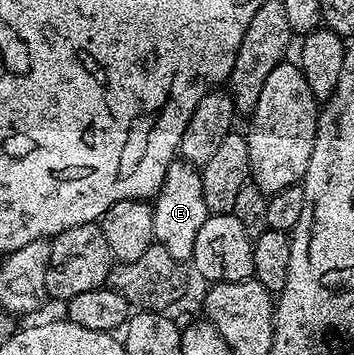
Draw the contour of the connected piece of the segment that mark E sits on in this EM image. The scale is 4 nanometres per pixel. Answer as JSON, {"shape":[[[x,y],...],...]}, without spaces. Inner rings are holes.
{"shape":[[[180,157],[174,159],[163,177],[163,185],[157,191],[151,206],[155,221],[154,240],[160,247],[167,249],[171,257],[182,261],[192,260],[195,237],[199,237],[199,229],[203,229],[203,221],[207,221],[210,216],[207,201],[203,201],[203,181],[200,170]]]}

